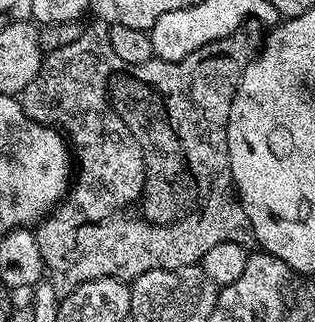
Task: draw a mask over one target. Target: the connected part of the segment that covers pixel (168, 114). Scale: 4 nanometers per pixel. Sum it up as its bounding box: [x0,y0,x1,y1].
[19,20,263,298]

